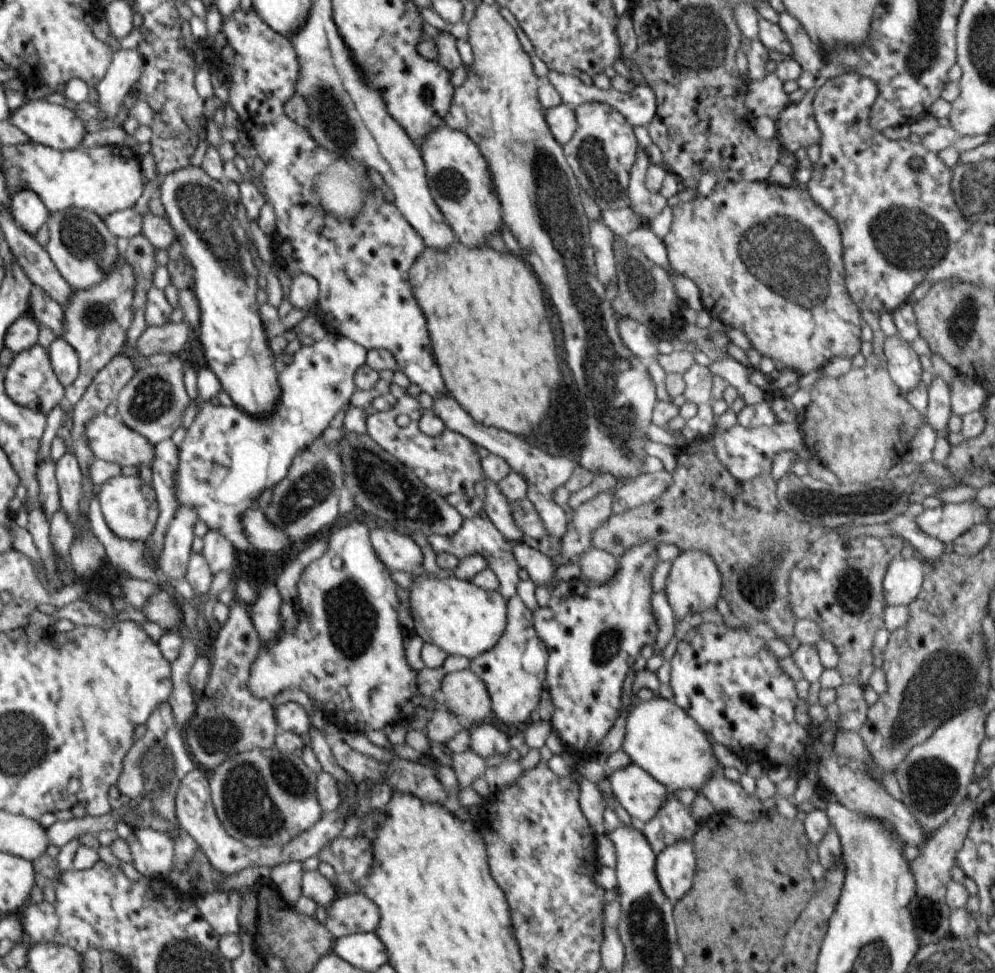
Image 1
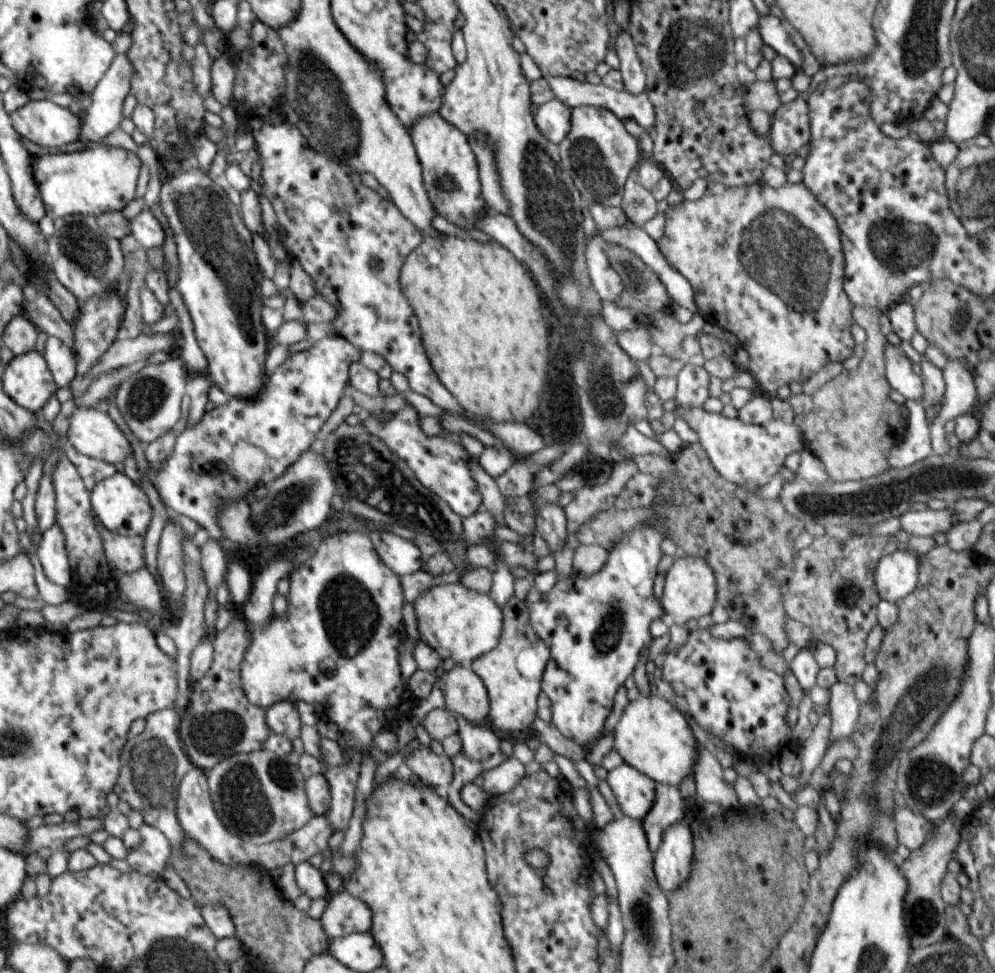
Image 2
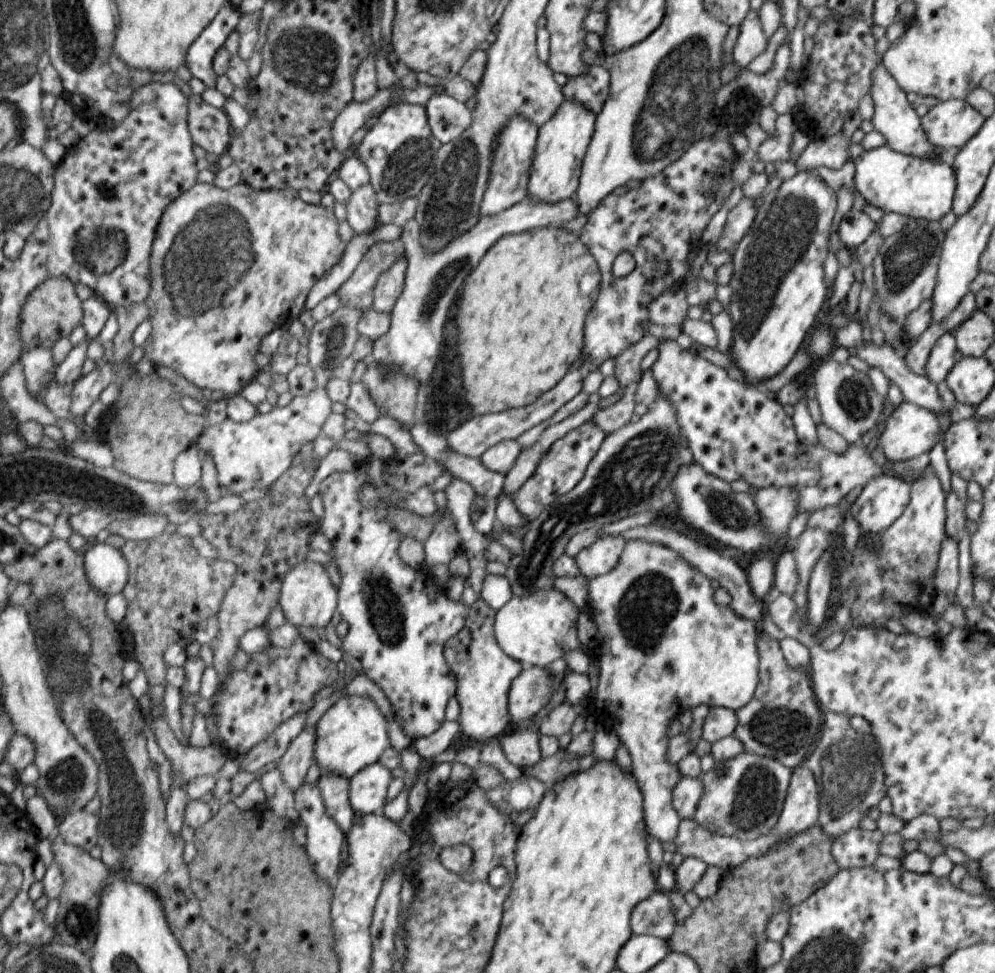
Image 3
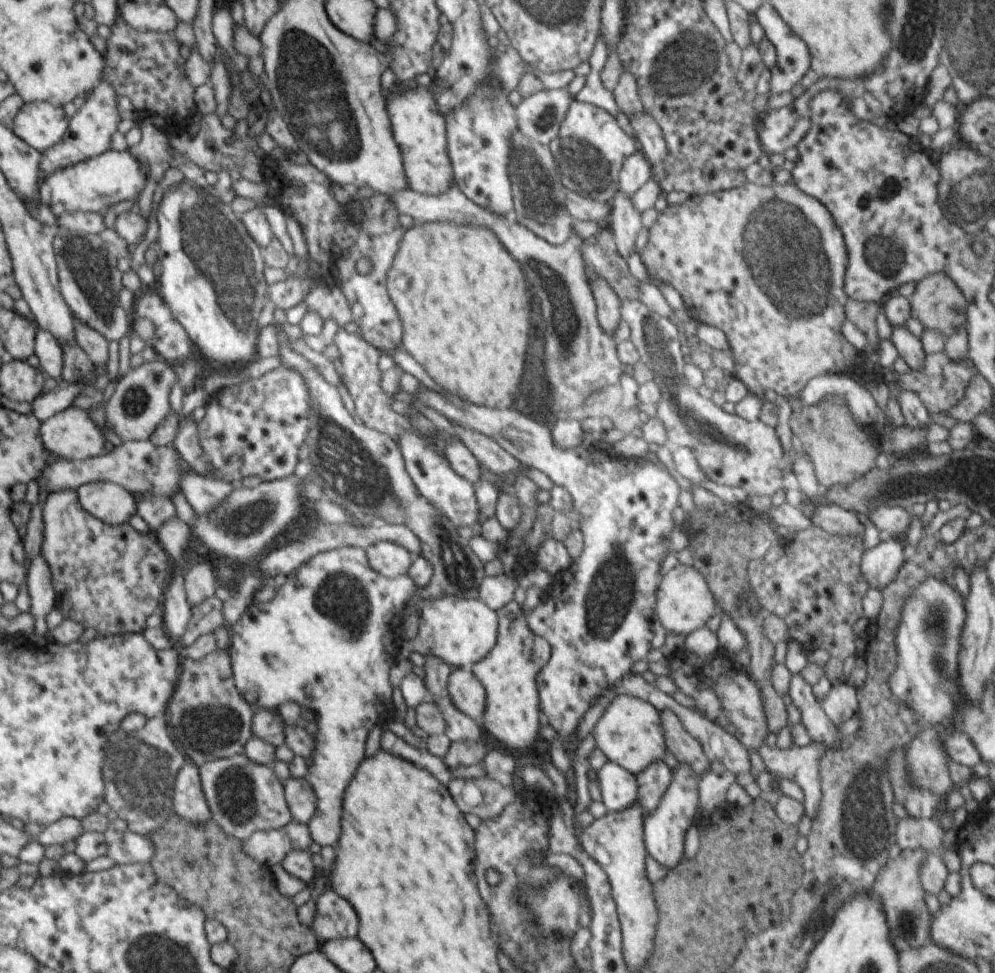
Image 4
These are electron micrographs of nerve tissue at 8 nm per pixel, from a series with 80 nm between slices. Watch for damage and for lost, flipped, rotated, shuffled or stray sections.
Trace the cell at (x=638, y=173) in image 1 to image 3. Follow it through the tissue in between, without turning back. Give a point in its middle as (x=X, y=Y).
(x=362, y=210)

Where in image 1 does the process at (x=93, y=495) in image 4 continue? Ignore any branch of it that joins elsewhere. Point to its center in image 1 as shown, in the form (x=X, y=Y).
(x=130, y=507)

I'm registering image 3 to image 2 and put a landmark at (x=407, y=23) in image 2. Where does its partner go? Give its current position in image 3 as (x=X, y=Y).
(x=587, y=23)

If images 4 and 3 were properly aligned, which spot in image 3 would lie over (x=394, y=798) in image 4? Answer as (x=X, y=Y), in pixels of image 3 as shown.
(x=600, y=798)

